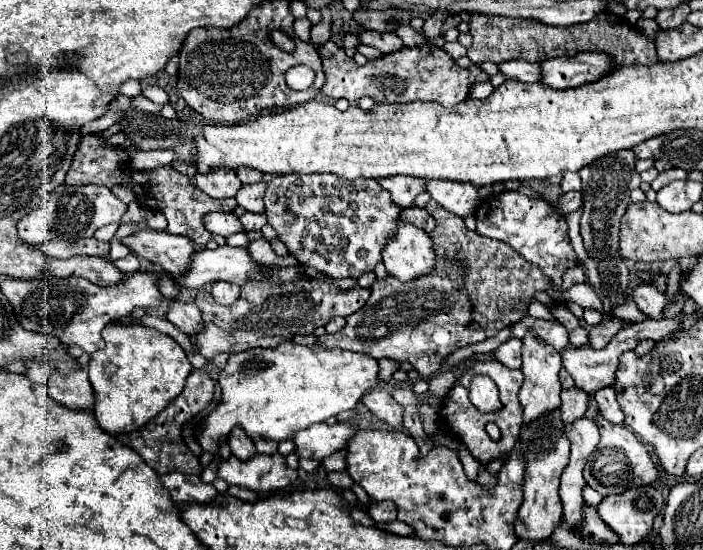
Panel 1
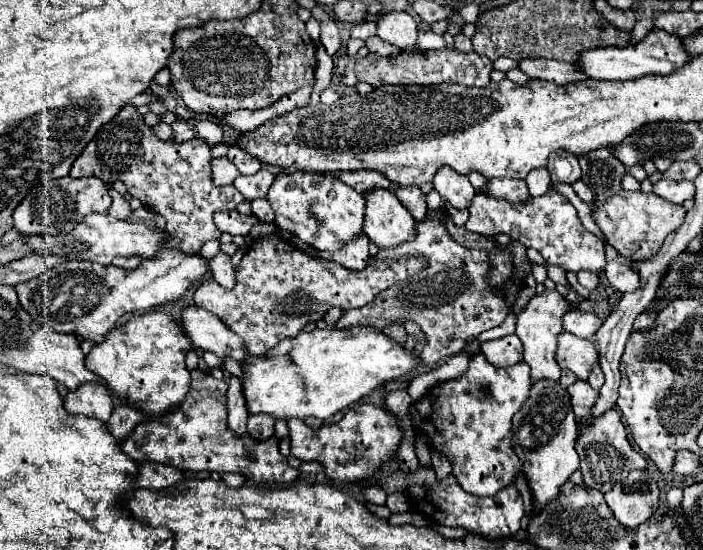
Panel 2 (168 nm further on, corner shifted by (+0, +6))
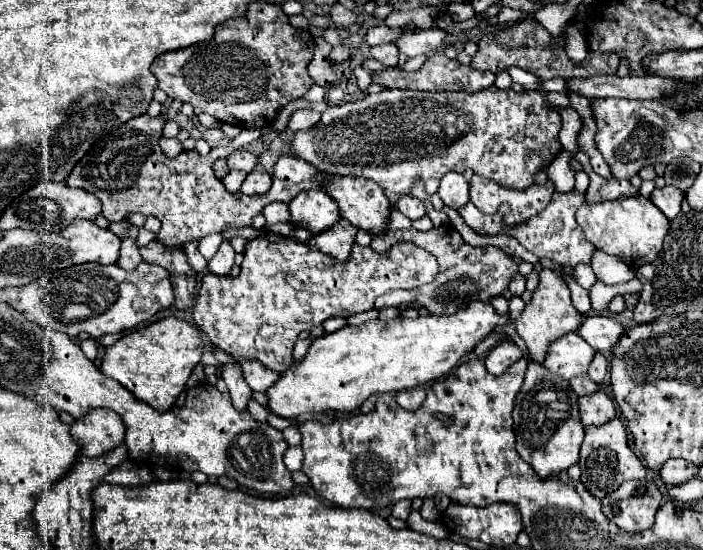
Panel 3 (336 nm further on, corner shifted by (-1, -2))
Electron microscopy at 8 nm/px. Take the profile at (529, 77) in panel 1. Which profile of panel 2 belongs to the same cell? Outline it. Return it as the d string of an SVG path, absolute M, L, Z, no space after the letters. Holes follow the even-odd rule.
M521 61L521 71L527 73L531 79L545 79L555 85L569 85L577 81L589 79L579 65L561 63L561 61Z

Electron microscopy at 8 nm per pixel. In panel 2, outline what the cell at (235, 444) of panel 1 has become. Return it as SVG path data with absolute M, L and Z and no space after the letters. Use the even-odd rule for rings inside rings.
M239 377L229 379L229 389L227 389L227 411L229 411L229 427L237 435L247 433L247 407L245 407L245 395L243 395L243 381Z

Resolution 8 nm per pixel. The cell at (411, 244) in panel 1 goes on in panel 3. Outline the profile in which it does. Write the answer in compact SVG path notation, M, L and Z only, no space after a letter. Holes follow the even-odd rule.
M324 175L324 191L334 197L334 201L340 207L340 213L344 219L348 219L356 229L370 233L372 237L384 235L390 225L390 215L392 215L392 203L384 195L384 191L370 179L362 177L338 177L338 175Z

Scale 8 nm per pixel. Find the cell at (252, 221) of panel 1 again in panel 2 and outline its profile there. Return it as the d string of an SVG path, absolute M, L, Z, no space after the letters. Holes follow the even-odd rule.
M265 197L251 201L251 209L253 209L253 213L255 213L255 217L257 217L259 221L273 223L275 215L273 215L273 209L271 209L271 205L269 205L269 201L267 201Z

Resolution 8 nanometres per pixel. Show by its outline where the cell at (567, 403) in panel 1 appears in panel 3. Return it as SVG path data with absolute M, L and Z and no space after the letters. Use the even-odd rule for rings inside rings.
M604 391L580 397L578 399L578 409L580 409L580 419L582 419L584 427L602 425L616 415L614 403Z

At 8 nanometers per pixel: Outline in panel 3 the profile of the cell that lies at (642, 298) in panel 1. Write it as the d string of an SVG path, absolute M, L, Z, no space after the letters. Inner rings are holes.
M600 249L594 251L592 269L594 269L598 281L602 281L606 285L618 285L618 283L626 283L626 281L634 279L634 273L632 273L632 269L628 265L624 265L614 255L602 253Z

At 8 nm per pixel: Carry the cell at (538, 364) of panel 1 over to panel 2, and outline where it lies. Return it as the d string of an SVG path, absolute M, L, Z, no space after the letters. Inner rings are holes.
M545 289L541 295L535 295L527 305L525 305L525 309L517 315L517 337L523 341L523 349L525 349L525 363L531 367L531 379L533 381L539 381L541 377L545 377L545 379L559 379L559 375L561 375L561 369L559 369L559 365L557 365L557 361L555 361L555 349L557 349L557 335L563 331L563 315L565 313L569 313L571 311L571 303L559 293L559 291L549 291L549 289Z

